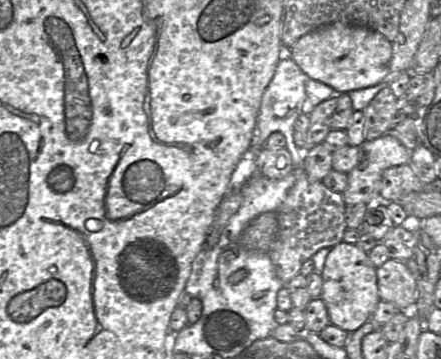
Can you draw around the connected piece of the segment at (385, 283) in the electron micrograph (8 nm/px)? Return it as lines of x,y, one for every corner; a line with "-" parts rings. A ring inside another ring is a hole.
389,259
376,268
378,295
380,300
392,303
400,311
412,311
418,290
415,274
406,262

